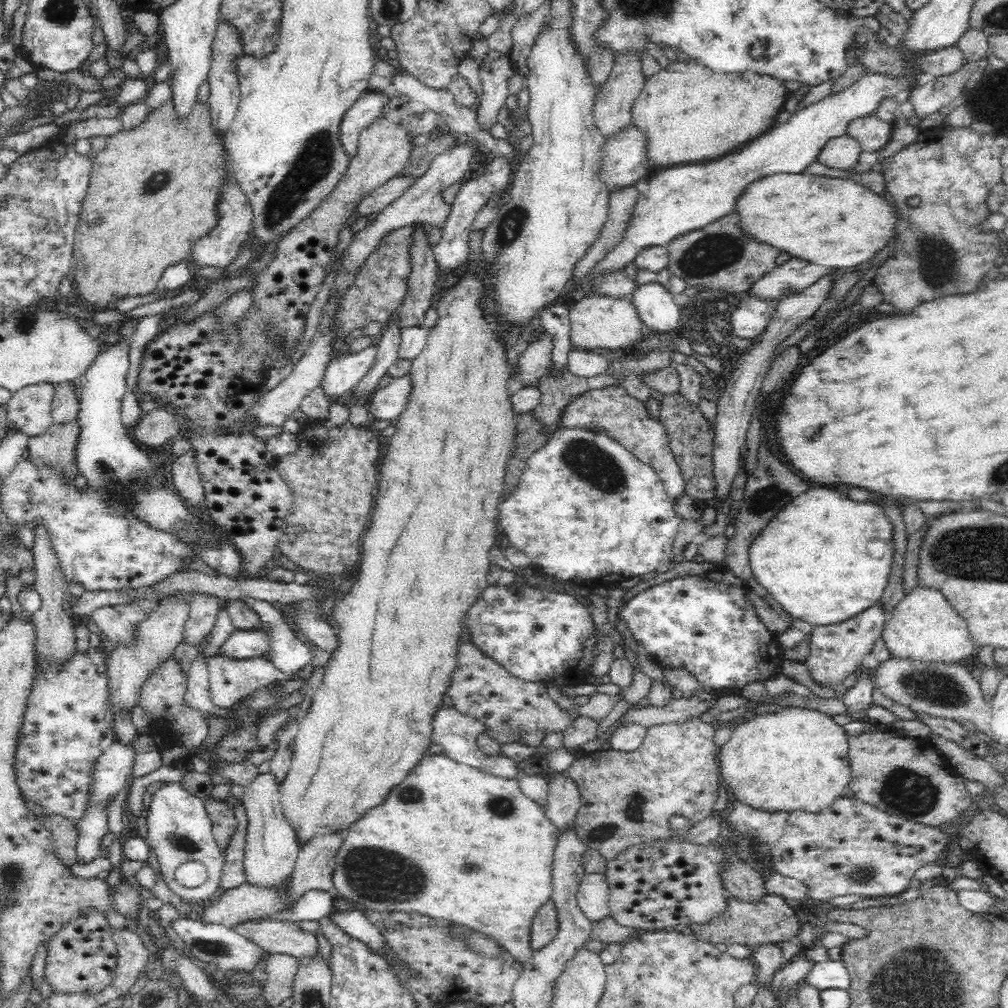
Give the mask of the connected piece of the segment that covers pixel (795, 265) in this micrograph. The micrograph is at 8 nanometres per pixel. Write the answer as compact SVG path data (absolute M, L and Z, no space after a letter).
M791 257L786 263L777 265L772 272L759 278L748 291L759 298L781 299L814 284L816 279L828 274L828 270L831 268Z

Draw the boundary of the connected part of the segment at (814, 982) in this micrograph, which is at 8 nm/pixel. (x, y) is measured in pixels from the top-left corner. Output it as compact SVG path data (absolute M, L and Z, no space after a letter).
M841 958L816 963L814 968L807 972L803 984L807 983L819 991L828 990L829 988L837 988L848 990L851 980L846 965Z

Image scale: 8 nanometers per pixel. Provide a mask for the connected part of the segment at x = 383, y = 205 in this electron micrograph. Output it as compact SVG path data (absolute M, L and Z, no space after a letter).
M392 177L382 186L376 187L372 192L368 192L367 196L362 198L359 206L355 209L356 214L362 217L368 215L382 213L389 205L392 205L407 188L412 186L410 177Z

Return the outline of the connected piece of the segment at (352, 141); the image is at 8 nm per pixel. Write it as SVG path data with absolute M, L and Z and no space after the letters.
M370 92L362 94L356 103L342 116L339 127L340 144L349 158L354 158L359 146L360 134L381 114L383 105L389 102L389 92Z

